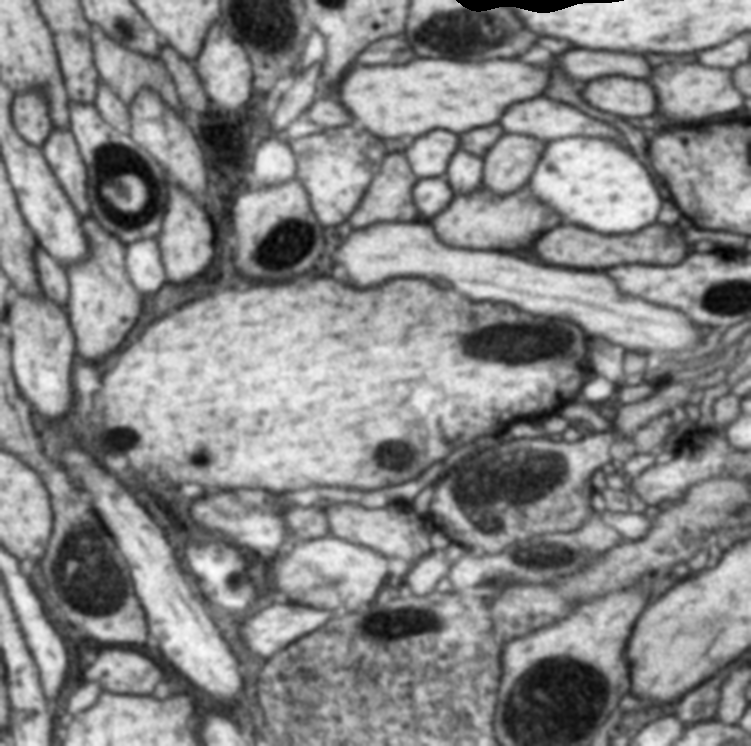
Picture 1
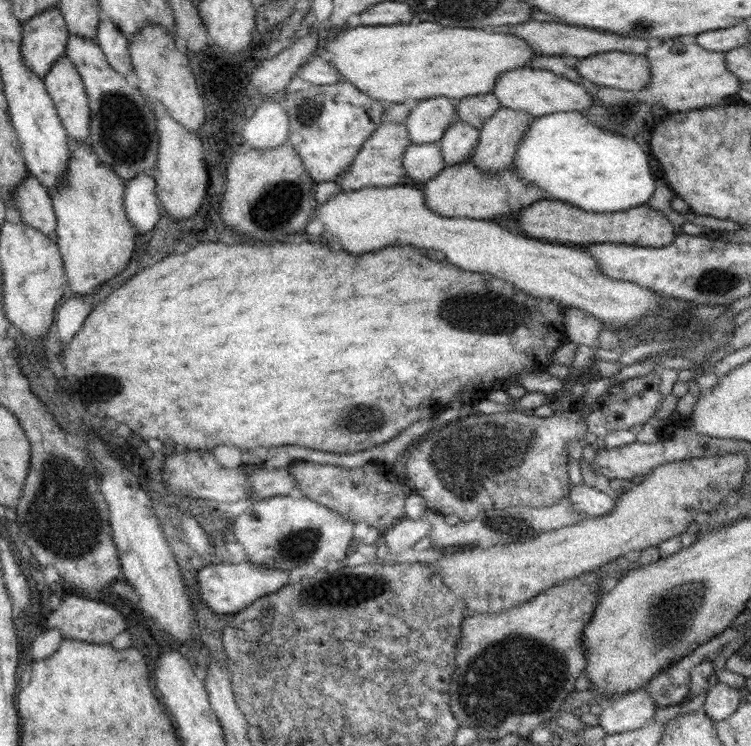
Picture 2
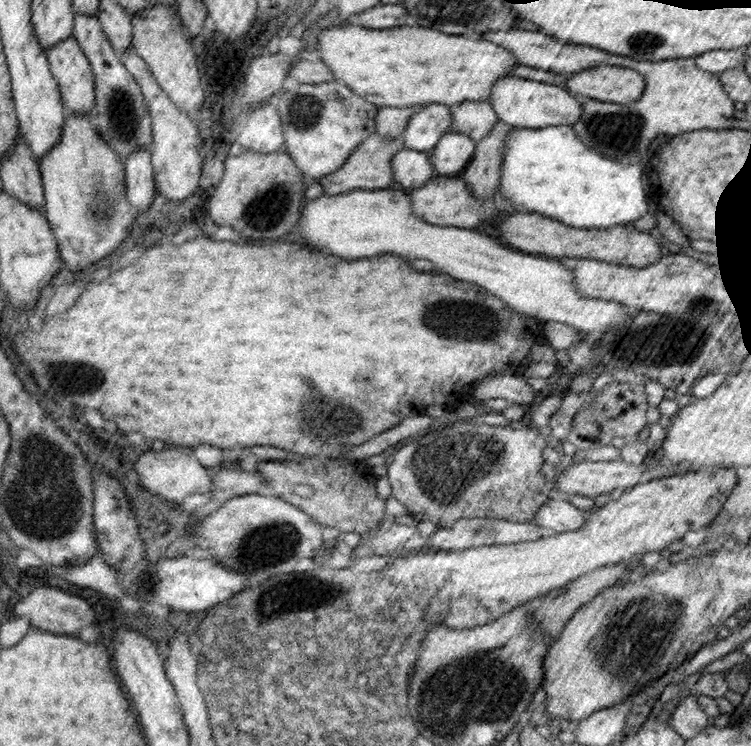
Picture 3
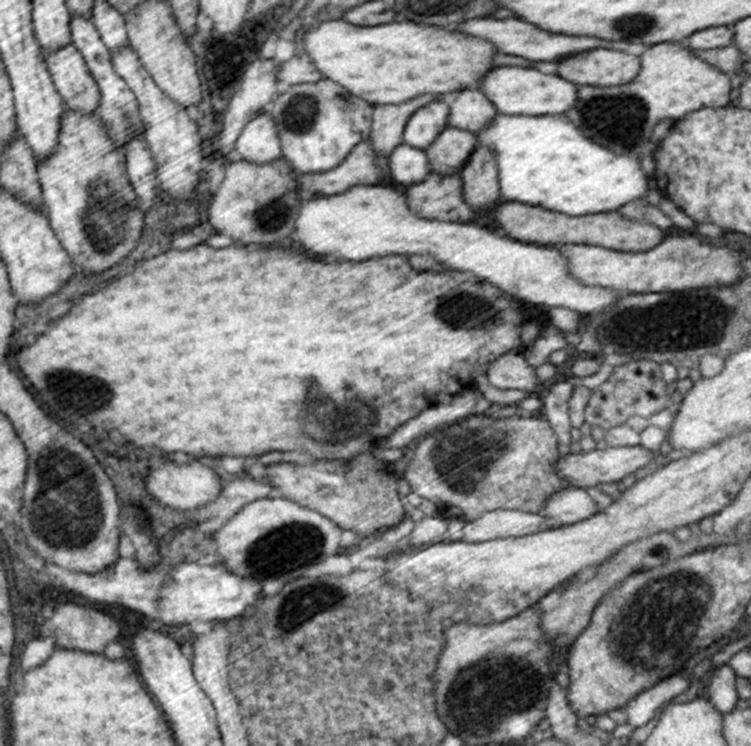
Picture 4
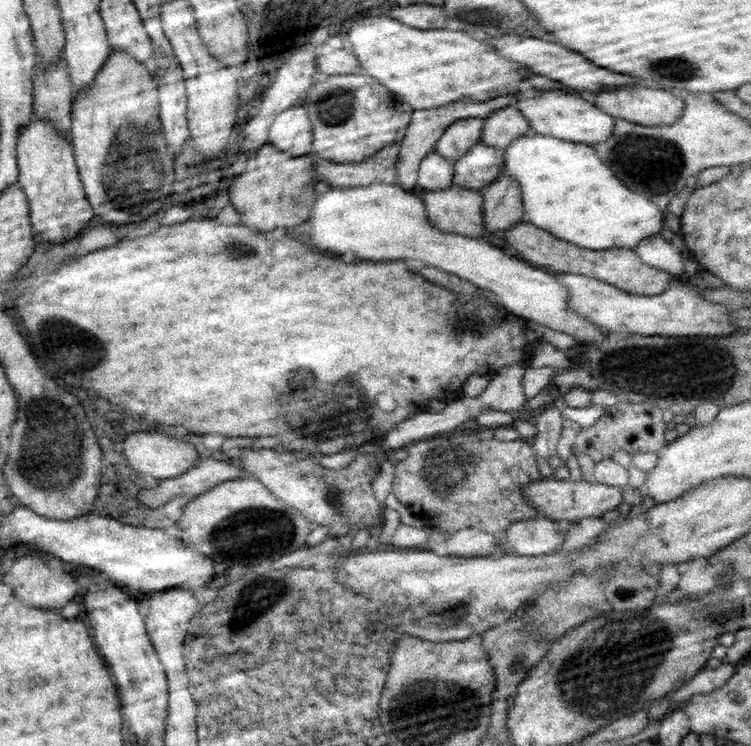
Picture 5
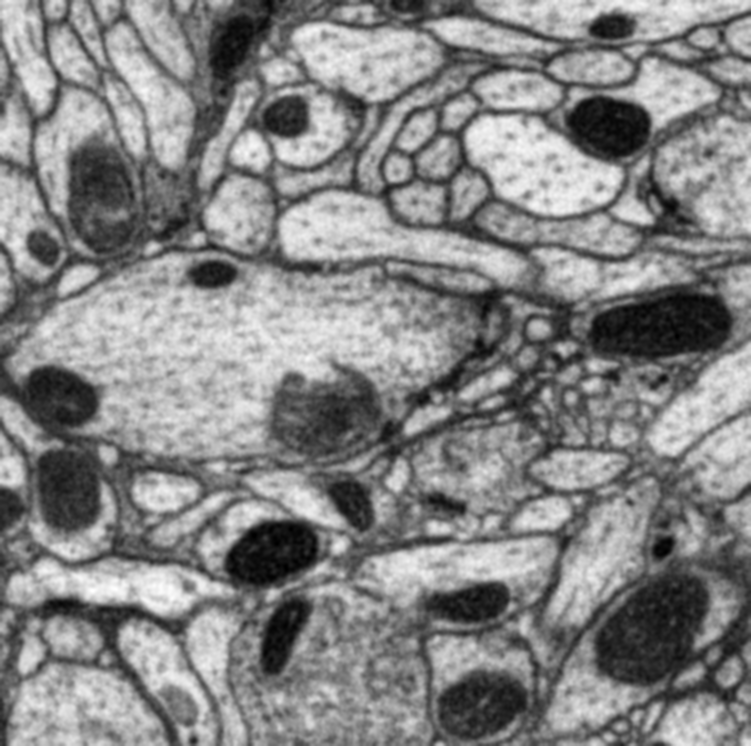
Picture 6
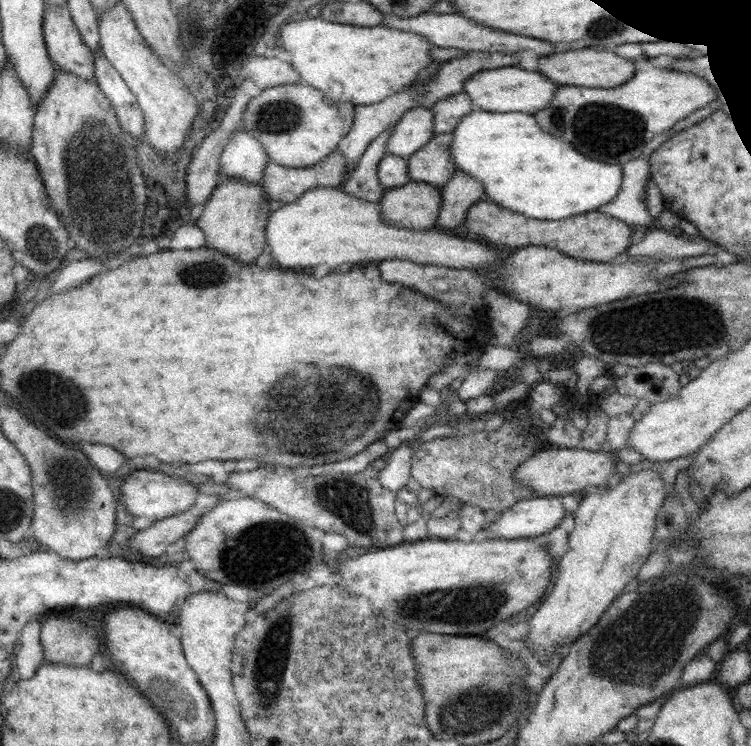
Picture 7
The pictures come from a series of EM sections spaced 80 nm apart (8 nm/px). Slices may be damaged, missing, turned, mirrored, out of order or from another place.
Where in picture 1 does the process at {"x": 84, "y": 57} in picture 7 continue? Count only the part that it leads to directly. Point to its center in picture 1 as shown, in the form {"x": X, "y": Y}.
{"x": 59, "y": 149}

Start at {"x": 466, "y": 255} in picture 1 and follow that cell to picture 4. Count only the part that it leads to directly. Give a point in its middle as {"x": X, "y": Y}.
{"x": 365, "y": 222}

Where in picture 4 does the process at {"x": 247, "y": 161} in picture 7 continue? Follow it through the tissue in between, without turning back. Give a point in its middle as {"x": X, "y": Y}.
{"x": 257, "y": 143}

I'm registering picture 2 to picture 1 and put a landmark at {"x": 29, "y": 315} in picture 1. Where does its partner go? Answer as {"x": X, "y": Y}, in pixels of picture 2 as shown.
{"x": 19, "y": 255}

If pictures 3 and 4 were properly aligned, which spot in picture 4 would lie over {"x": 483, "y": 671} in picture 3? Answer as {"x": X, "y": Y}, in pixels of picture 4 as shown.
{"x": 514, "y": 661}

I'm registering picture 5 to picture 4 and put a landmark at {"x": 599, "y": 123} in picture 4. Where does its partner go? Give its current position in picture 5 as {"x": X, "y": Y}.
{"x": 635, "y": 161}

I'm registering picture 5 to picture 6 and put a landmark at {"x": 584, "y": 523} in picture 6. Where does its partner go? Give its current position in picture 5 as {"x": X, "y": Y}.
{"x": 558, "y": 554}

